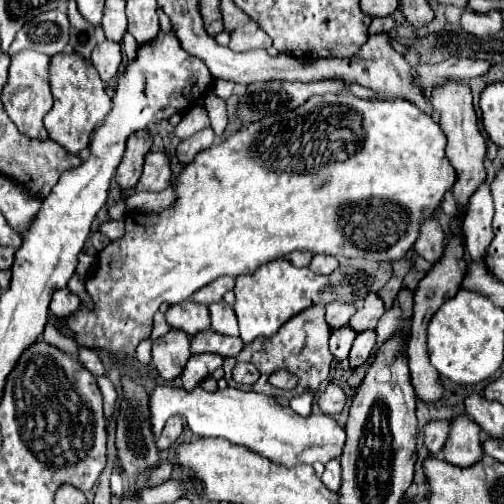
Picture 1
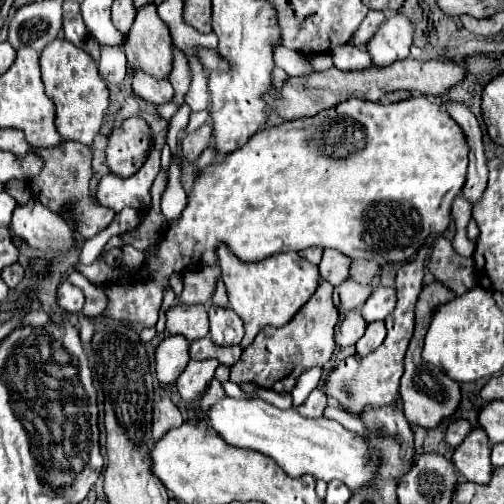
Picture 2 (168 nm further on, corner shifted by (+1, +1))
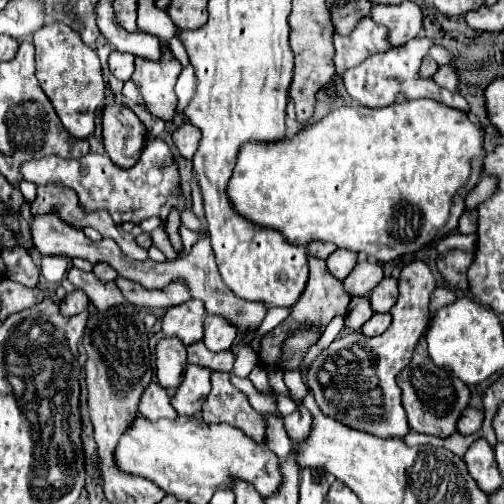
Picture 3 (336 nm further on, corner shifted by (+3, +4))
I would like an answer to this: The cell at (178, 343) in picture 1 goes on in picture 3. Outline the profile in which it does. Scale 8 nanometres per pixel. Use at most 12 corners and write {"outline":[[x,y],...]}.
{"outline":[[178,338],[156,346],[158,384],[178,388],[186,346]]}

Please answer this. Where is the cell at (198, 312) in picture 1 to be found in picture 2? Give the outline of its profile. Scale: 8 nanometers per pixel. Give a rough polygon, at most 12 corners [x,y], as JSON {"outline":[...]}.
{"outline":[[178,303],[166,329],[188,341],[208,335],[204,305]]}

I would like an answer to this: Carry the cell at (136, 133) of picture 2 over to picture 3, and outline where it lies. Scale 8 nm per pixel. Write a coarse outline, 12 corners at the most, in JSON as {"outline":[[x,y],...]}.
{"outline":[[122,102],[102,112],[104,146],[120,168],[144,148],[144,124]]}

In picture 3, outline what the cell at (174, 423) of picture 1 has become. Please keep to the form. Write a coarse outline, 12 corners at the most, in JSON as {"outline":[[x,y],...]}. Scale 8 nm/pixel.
{"outline":[[152,382],[140,398],[148,420],[176,418],[166,390]]}

